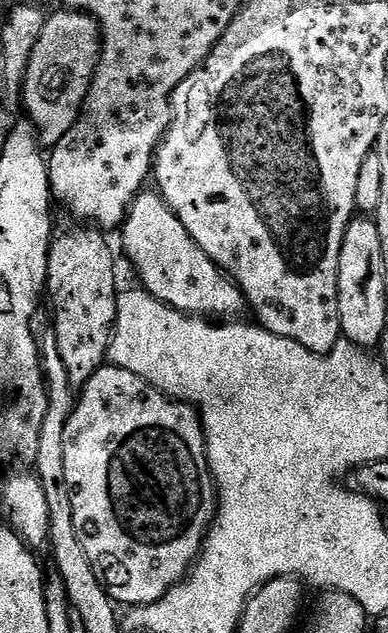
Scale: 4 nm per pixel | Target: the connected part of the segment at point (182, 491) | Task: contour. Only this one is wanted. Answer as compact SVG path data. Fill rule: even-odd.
M114 366L99 368L78 393L75 409L65 426L65 482L69 486L69 498L73 498L73 526L77 530L77 538L81 538L81 546L85 546L85 554L89 554L89 562L93 562L97 578L116 605L156 604L190 573L191 565L198 560L207 531L215 519L217 507L215 480L211 477L211 467L207 465L207 439L203 436L203 422L199 419L198 408L171 399L129 370Z

